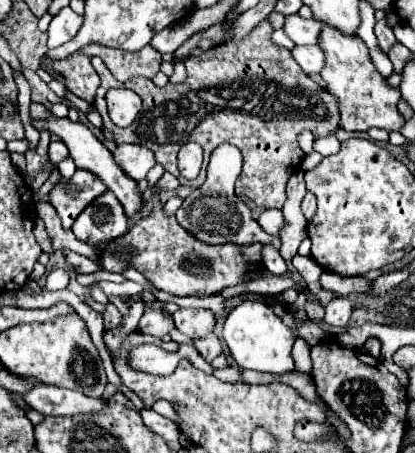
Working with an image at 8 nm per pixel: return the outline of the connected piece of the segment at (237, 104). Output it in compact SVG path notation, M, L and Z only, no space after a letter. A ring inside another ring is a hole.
M261 21L251 31L251 35L247 35L243 41L237 41L237 43L229 41L229 43L217 45L215 49L205 51L203 55L189 57L187 59L187 73L189 73L187 81L179 83L179 85L167 83L165 87L153 85L153 81L147 79L147 77L133 77L133 79L121 83L113 77L113 73L109 71L109 67L103 63L101 57L93 57L91 63L93 63L95 71L101 77L101 87L97 91L95 105L97 105L97 109L103 117L103 135L105 135L105 139L113 141L117 145L137 143L137 145L143 145L143 147L151 149L155 153L157 163L161 163L165 167L165 171L173 173L179 179L181 185L189 185L189 187L199 187L205 181L205 171L207 171L209 155L213 153L213 149L217 149L223 143L231 143L243 155L243 171L241 171L241 175L235 183L235 195L239 199L253 201L261 209L271 209L271 207L281 209L283 203L285 203L285 185L287 185L289 177L297 171L297 167L303 159L303 151L297 143L297 133L303 131L303 129L313 131L313 135L333 133L339 127L339 109L337 109L335 97L331 97L325 89L315 89L313 87L313 91L305 91L307 77L297 67L295 59L291 57L291 51L285 49L285 47L279 47L271 41L271 33L273 33L273 27L267 21ZM111 87L131 89L137 95L141 95L141 99L143 99L143 109L139 111L139 117L127 129L121 129L117 125L113 125L111 121L107 121L109 115L107 115L107 105L105 105L105 93ZM187 141L195 141L203 147L201 173L199 173L199 177L195 177L191 181L181 177L181 173L177 171L177 151Z

